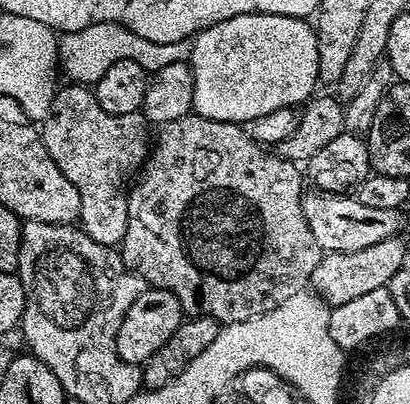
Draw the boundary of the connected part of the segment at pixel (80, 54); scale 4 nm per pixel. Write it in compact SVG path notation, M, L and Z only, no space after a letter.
M98 23L89 25L85 29L76 31L64 31L58 36L59 64L62 74L68 75L70 82L75 85L98 85L101 77L109 73L117 61L133 61L141 65L148 73L154 73L157 69L165 69L165 65L182 63L190 60L190 42L181 43L150 43L145 37L137 37L128 27L122 27L119 23Z

